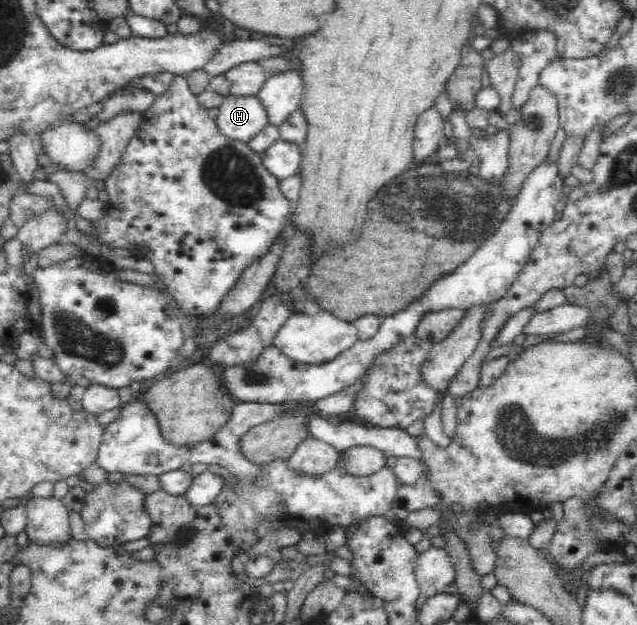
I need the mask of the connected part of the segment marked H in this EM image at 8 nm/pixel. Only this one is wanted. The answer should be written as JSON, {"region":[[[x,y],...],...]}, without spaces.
{"region":[[[228,94],[218,107],[215,117],[223,136],[248,142],[267,125],[266,111],[256,95],[233,96]]]}

